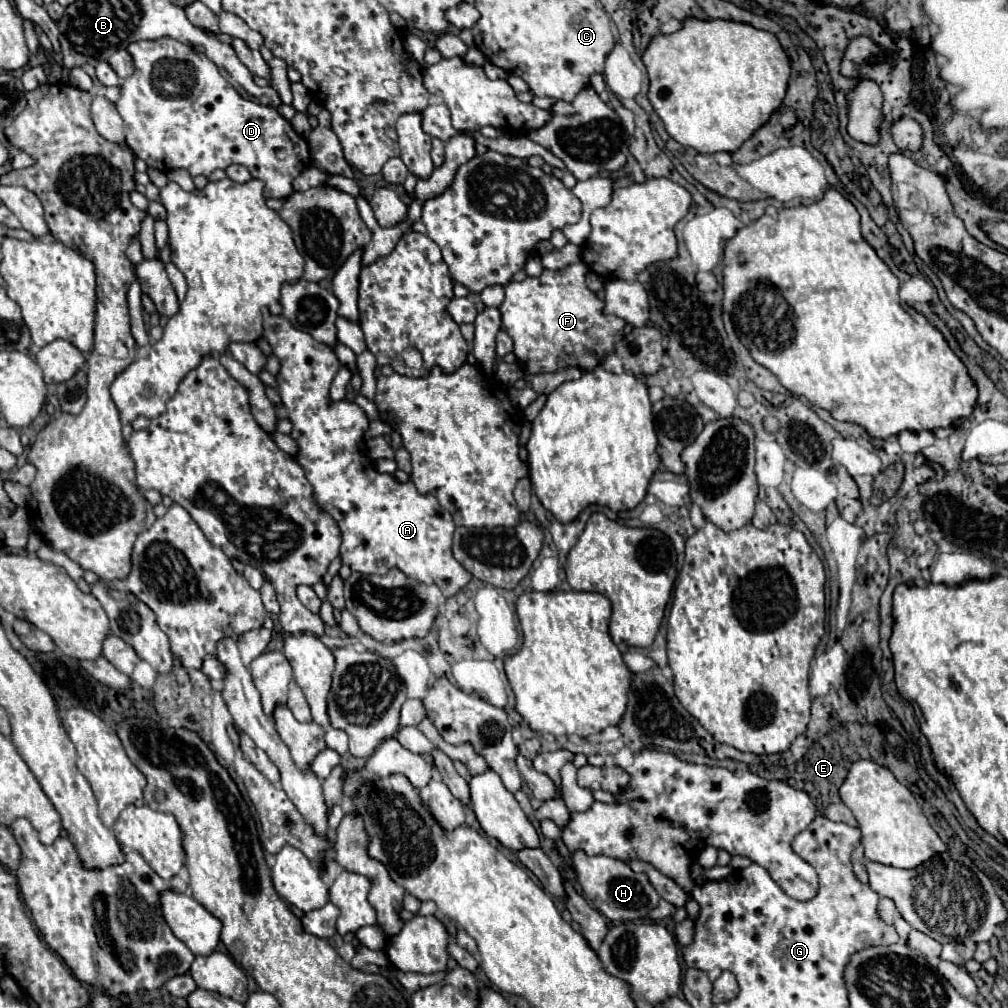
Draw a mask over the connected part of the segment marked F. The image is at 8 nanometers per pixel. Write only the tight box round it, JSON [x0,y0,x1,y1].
[499,263,625,373]

